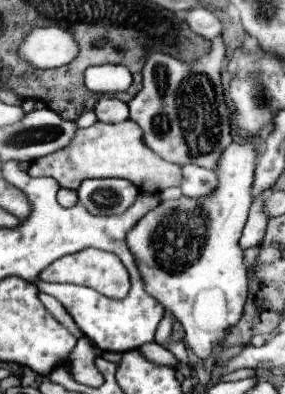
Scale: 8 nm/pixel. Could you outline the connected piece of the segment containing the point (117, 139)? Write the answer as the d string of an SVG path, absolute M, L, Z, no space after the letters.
M96 121L86 129L76 129L70 145L58 149L52 155L32 161L28 175L32 177L52 177L66 189L78 189L84 179L94 177L120 177L142 187L148 193L160 193L166 187L176 187L180 183L180 167L160 159L142 143L142 131L134 121L122 123L102 123Z

